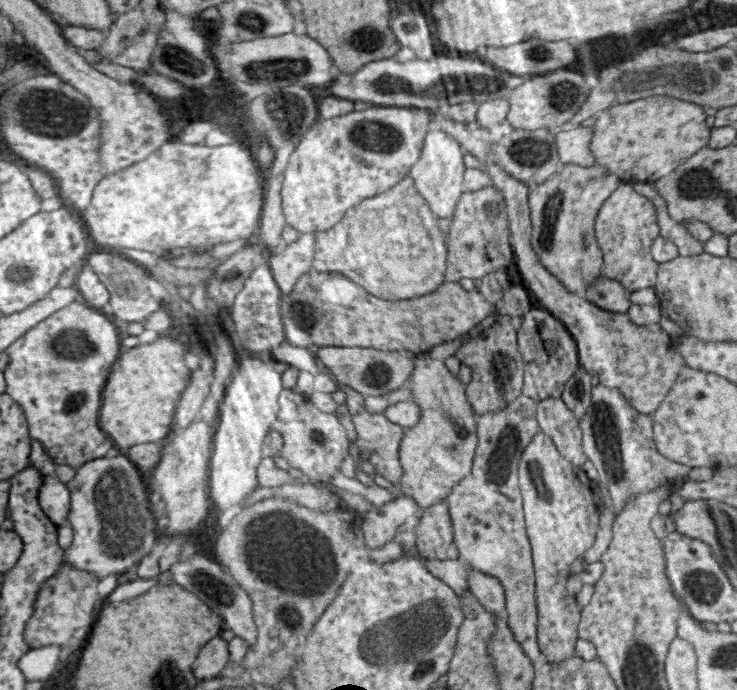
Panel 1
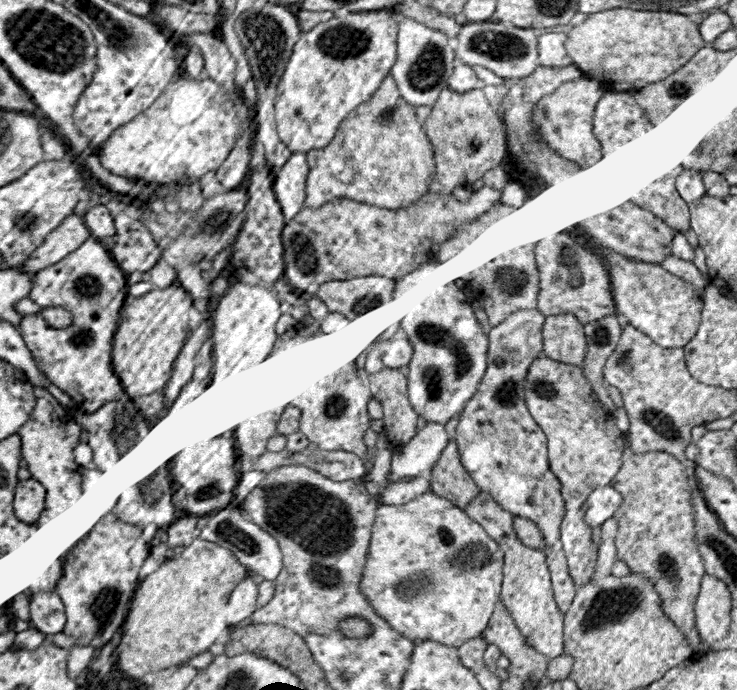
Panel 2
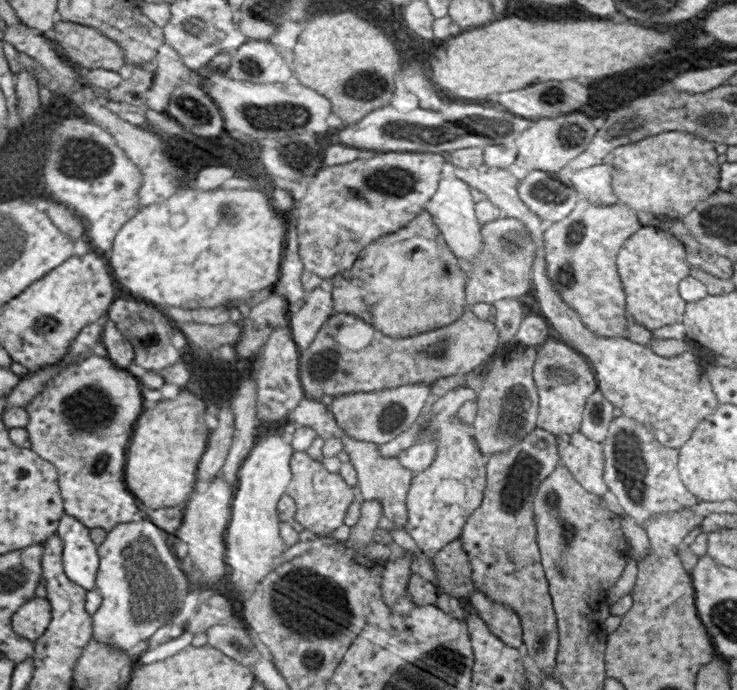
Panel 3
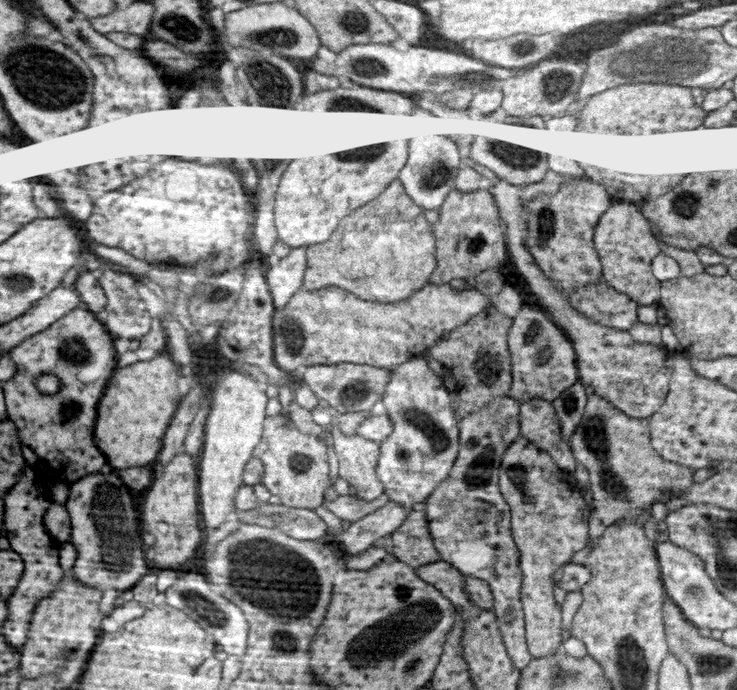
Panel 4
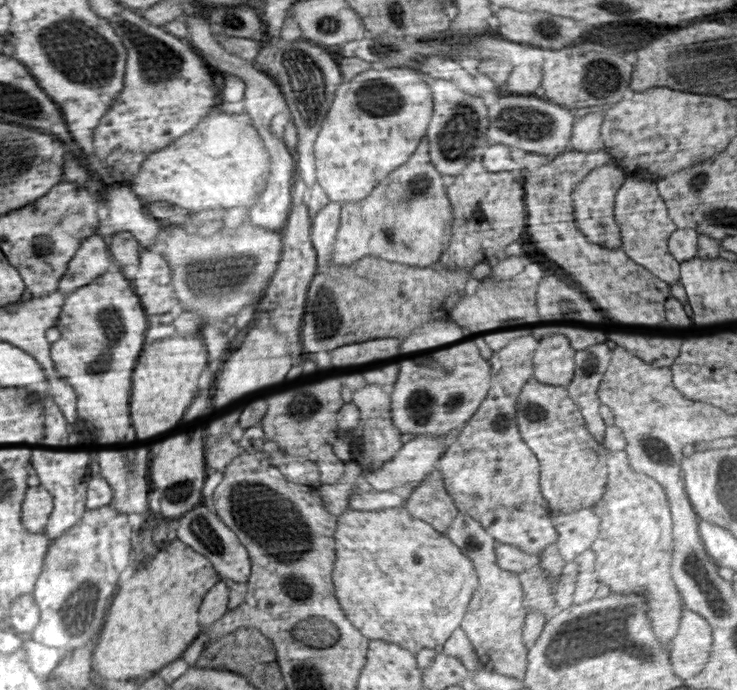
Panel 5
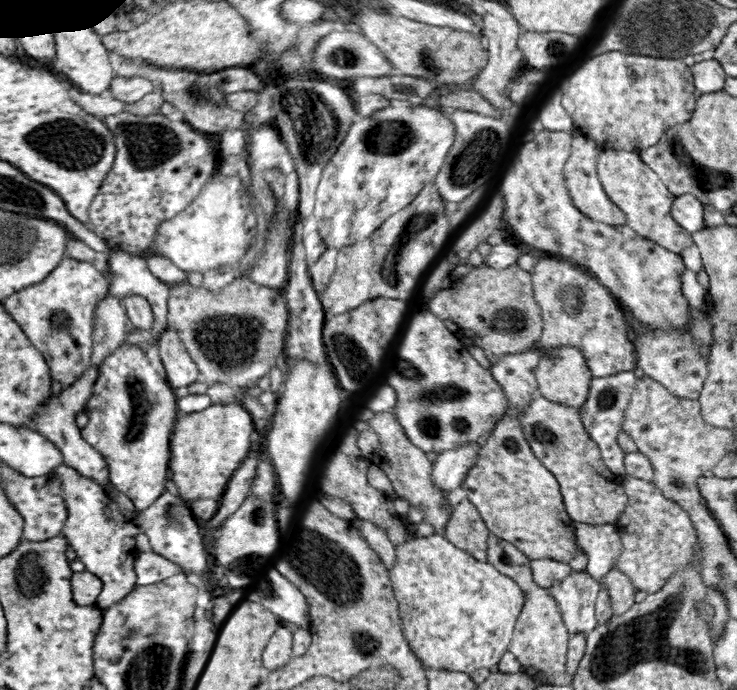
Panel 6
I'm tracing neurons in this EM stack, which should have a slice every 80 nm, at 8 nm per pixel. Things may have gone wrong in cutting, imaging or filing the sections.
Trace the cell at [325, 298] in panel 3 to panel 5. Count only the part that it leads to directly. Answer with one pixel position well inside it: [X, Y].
[324, 229]

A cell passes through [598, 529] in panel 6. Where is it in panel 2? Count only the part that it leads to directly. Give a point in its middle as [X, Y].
[602, 503]

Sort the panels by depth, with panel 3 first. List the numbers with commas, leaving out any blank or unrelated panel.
3, 1, 4, 2, 5, 6

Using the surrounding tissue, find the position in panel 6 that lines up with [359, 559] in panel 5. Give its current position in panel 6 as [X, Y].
[415, 595]

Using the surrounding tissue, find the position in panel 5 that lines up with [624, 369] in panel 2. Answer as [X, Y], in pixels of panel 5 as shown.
[615, 388]

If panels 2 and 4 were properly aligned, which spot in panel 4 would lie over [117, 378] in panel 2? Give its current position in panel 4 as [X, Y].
[98, 450]

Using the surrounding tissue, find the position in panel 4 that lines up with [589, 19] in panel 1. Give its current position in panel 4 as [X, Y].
[579, 6]

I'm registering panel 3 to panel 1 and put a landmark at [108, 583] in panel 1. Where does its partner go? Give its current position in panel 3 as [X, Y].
[138, 645]

